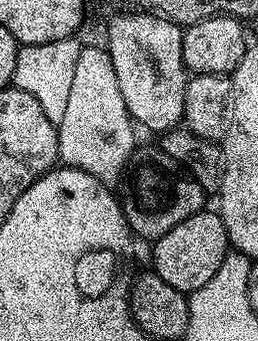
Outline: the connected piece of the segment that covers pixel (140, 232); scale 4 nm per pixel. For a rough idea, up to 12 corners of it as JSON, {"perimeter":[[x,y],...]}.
{"perimeter":[[137,145],[119,179],[137,239],[166,236],[206,206],[159,145]]}

